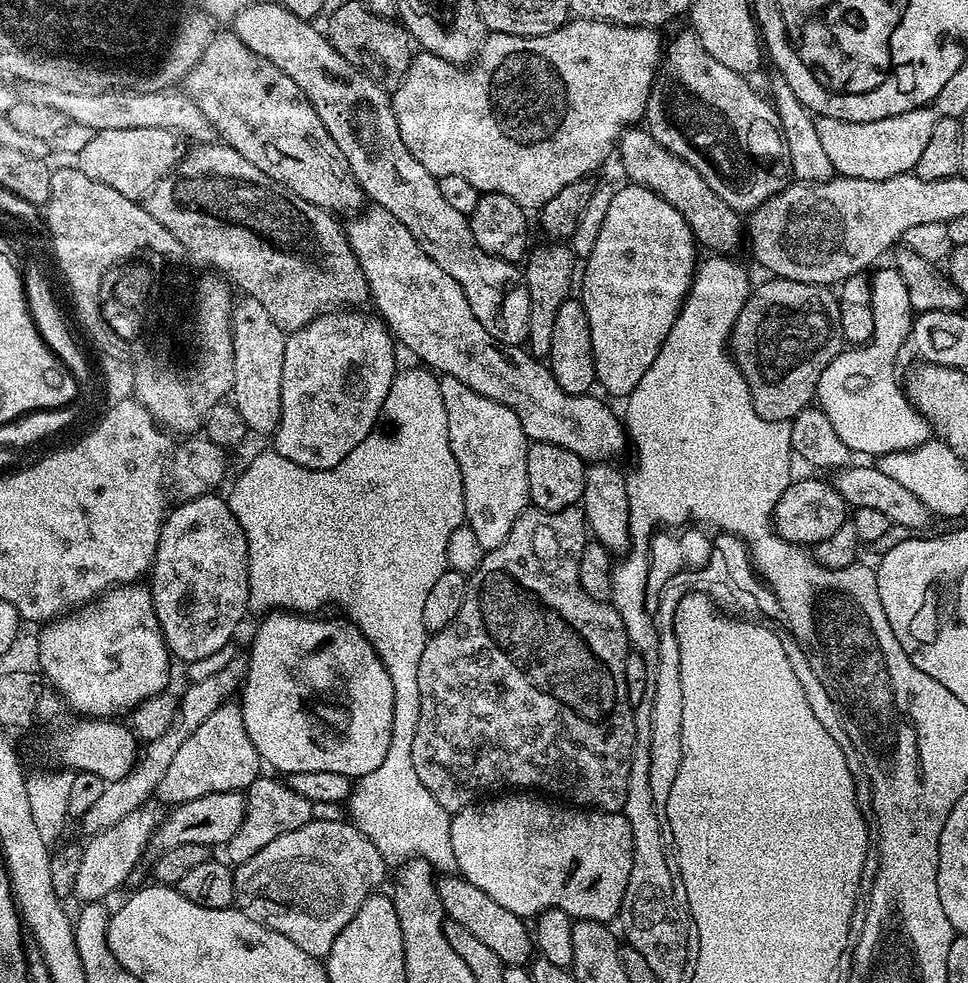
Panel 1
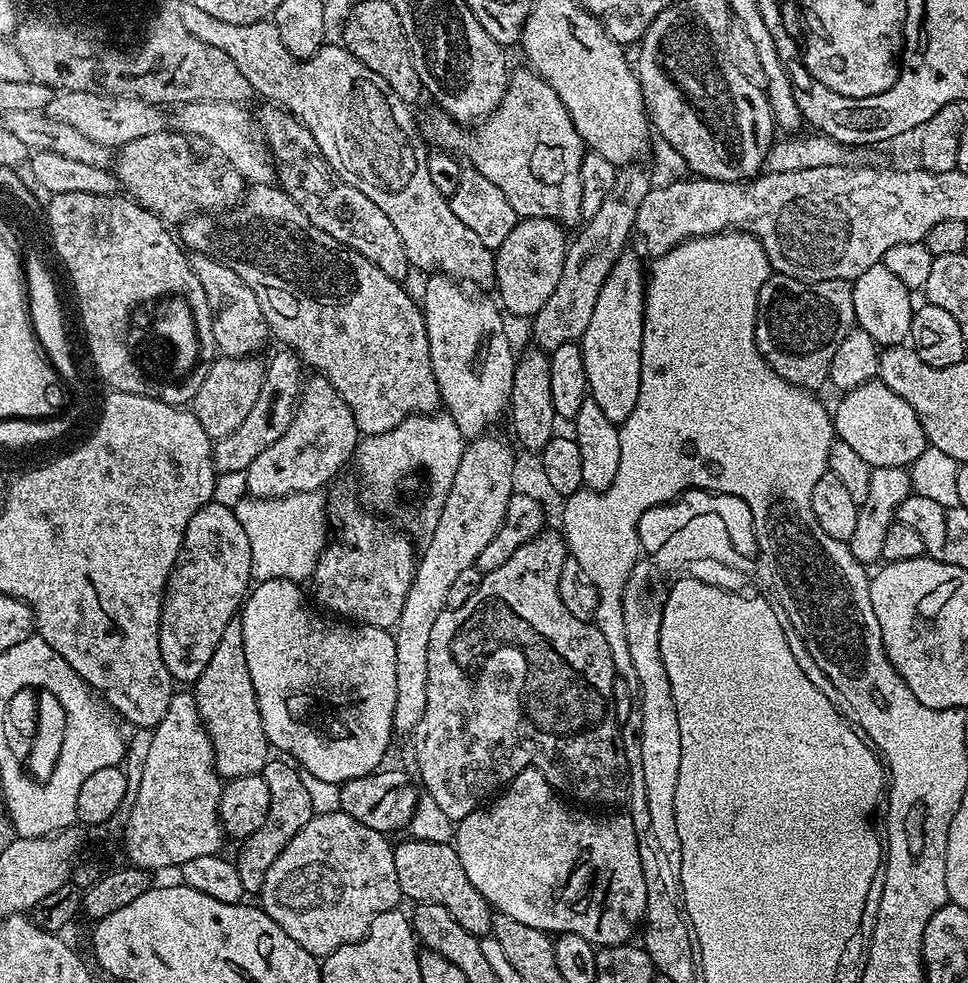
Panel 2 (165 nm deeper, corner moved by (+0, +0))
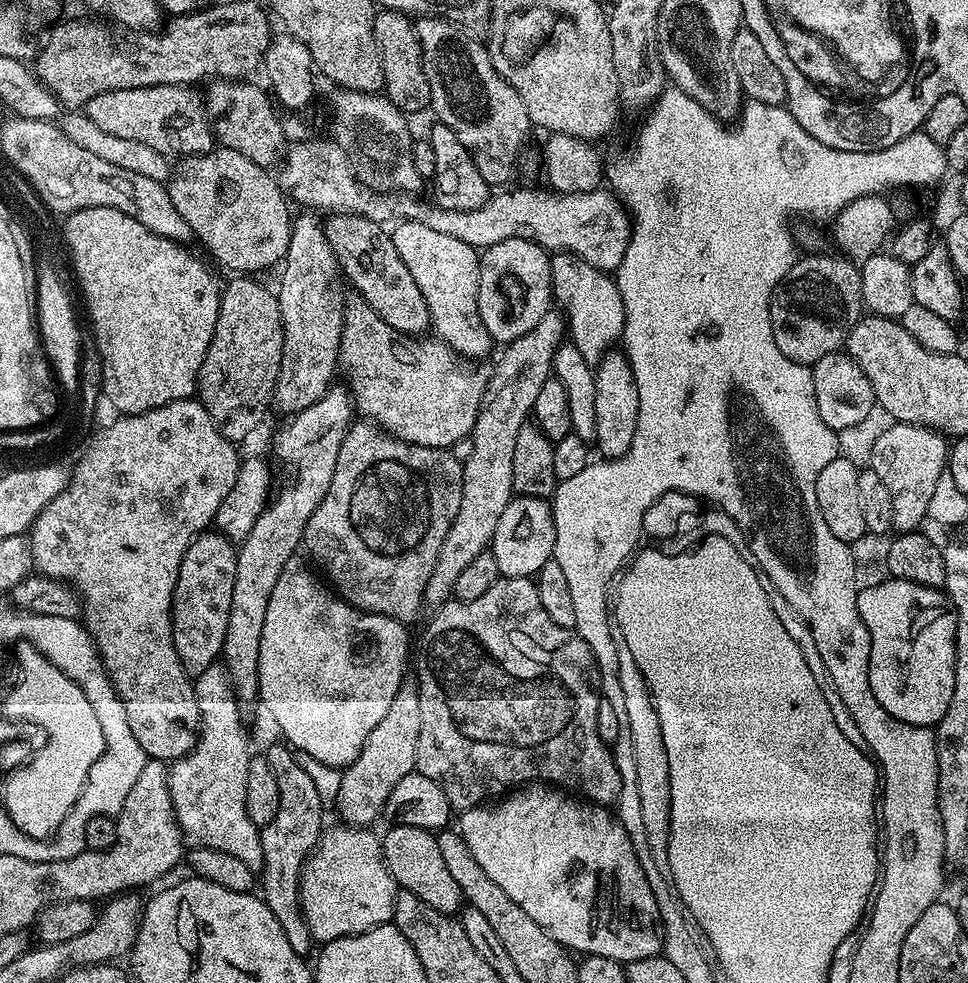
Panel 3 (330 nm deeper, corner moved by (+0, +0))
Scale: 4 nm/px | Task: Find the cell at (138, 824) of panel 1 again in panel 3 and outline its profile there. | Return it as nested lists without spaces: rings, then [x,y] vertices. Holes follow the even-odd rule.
[[[217,662],[211,664],[206,670],[202,670],[202,674],[195,677],[194,683],[196,686],[196,697],[198,698],[198,710],[200,711],[200,735],[196,738],[195,749],[180,760],[175,761],[168,770],[168,785],[170,786],[176,820],[180,824],[180,828],[184,832],[184,839],[189,845],[209,848],[210,850],[222,850],[226,854],[234,854],[234,858],[242,858],[242,862],[246,862],[246,866],[250,866],[252,872],[257,874],[263,873],[264,858],[262,856],[260,828],[253,822],[246,810],[246,776],[250,770],[253,753],[251,751],[248,752],[248,732],[244,729],[243,718],[240,717],[241,701],[236,698],[236,689],[232,687],[232,679],[229,678],[228,670],[224,667],[223,663]]]

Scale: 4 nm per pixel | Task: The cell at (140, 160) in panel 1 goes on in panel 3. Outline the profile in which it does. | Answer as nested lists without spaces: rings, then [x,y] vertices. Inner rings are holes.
[[[223,146],[202,156],[181,159],[177,164],[180,165],[177,168],[175,165],[166,184],[170,201],[174,202],[178,214],[186,220],[186,226],[190,226],[193,237],[208,247],[207,255],[213,261],[216,259],[232,274],[260,274],[256,272],[264,272],[276,263],[277,267],[287,257],[294,216],[288,213],[289,197],[269,169],[250,162],[250,158],[238,154],[238,150]]]

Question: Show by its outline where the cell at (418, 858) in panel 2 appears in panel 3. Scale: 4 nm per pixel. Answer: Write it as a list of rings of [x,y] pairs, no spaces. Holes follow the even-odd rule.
[[[393,823],[391,827],[388,833],[383,833],[382,847],[384,861],[394,878],[397,889],[418,894],[418,898],[422,898],[426,906],[434,906],[434,910],[439,912],[459,913],[465,898],[458,882],[454,882],[454,877],[446,867],[441,852],[438,851],[436,836],[429,829],[418,826]]]

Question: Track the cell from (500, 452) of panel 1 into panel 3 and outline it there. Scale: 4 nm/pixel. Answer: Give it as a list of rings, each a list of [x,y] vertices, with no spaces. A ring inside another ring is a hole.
[[[405,220],[395,225],[390,235],[394,242],[394,250],[406,262],[406,270],[410,270],[414,282],[418,282],[418,290],[422,290],[422,298],[426,298],[426,306],[432,319],[431,331],[458,356],[465,358],[481,358],[494,348],[492,335],[482,326],[482,318],[478,314],[478,278],[480,277],[480,257],[477,249],[471,248],[458,238],[450,238],[450,234],[438,234],[438,230],[430,230],[417,220]]]

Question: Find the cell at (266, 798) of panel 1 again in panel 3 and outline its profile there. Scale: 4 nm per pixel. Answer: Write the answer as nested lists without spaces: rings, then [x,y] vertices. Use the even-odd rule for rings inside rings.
[[[279,743],[266,749],[270,770],[274,770],[274,778],[278,782],[278,814],[274,814],[274,822],[260,828],[264,858],[262,899],[270,914],[278,918],[278,926],[282,926],[290,946],[299,956],[307,957],[314,941],[300,905],[300,876],[326,828],[324,800],[320,797],[315,778],[296,761],[297,753],[287,743]]]

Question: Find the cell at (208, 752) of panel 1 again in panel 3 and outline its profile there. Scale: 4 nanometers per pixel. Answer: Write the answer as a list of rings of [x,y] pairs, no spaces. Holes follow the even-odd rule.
[[[333,386],[322,399],[314,402],[314,406],[293,412],[285,420],[288,421],[272,440],[272,452],[280,463],[278,487],[258,522],[254,522],[254,530],[239,541],[236,549],[234,598],[230,602],[222,663],[232,679],[236,698],[241,702],[257,699],[260,690],[258,650],[262,646],[262,625],[266,622],[270,593],[278,582],[278,574],[282,574],[282,566],[297,555],[314,510],[318,510],[322,498],[326,498],[330,490],[338,466],[338,450],[342,450],[342,442],[354,423],[354,400],[347,387]]]

